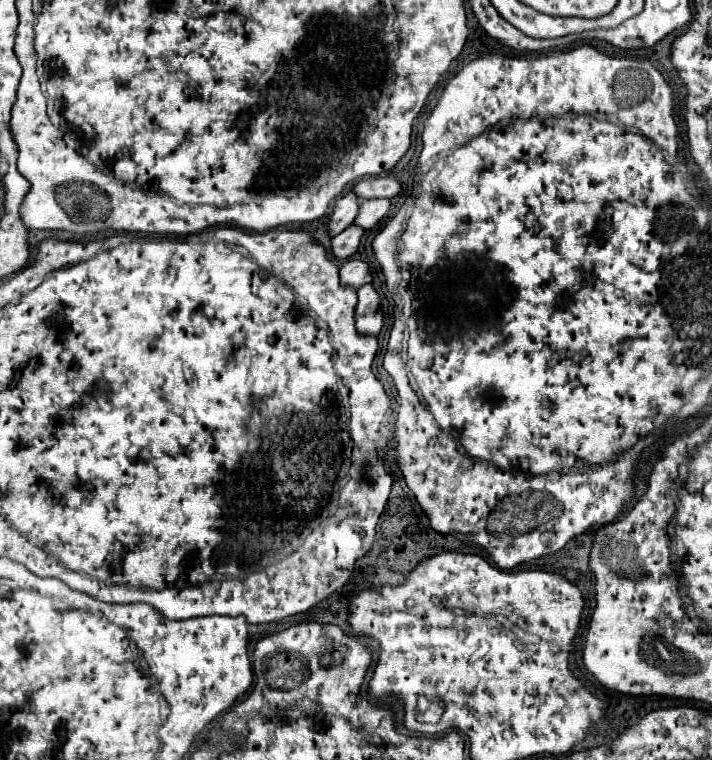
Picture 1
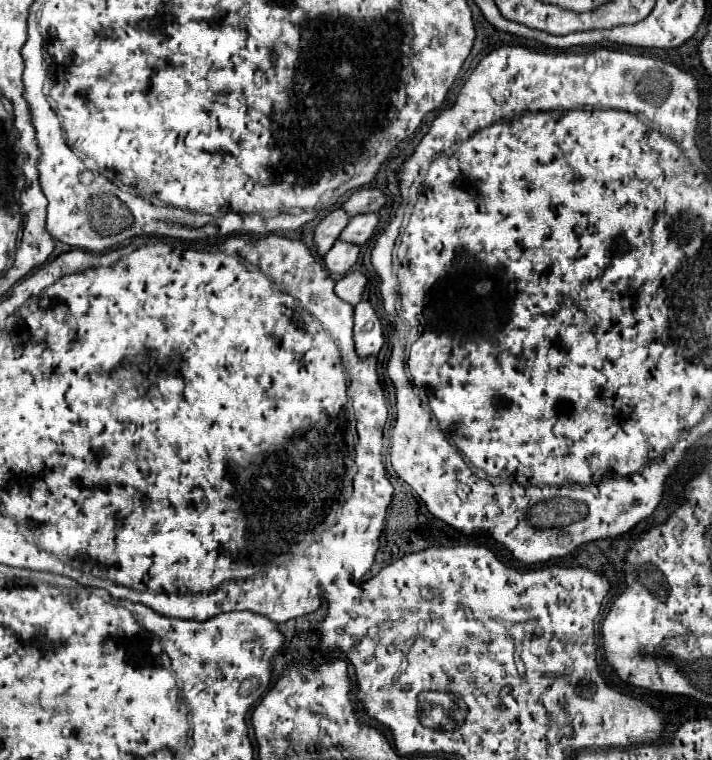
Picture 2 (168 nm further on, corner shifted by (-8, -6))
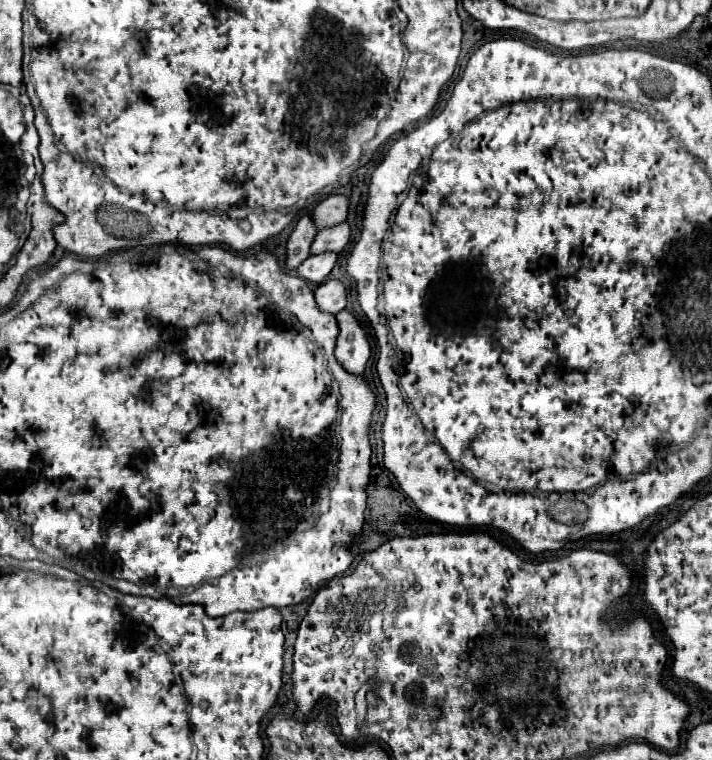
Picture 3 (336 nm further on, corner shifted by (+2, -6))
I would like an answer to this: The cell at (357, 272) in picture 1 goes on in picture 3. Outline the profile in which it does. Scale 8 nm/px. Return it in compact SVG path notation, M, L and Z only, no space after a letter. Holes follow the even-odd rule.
M327 280L315 288L315 300L321 310L337 314L347 304L347 290L341 280Z

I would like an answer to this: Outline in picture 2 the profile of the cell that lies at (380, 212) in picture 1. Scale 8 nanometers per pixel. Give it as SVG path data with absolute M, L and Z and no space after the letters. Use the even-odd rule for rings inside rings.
M361 214L361 216L353 216L353 218L349 220L349 226L345 226L345 230L341 232L339 240L361 246L361 244L365 244L365 242L371 238L371 234L373 234L377 222L379 222L377 214Z

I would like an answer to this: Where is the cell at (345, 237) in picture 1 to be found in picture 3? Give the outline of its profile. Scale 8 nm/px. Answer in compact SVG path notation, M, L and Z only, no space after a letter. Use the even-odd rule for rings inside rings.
M321 252L321 254L313 254L309 256L295 272L305 278L307 282L315 282L315 284L321 284L323 280L327 280L327 276L331 274L335 262L337 262L339 254L337 252Z

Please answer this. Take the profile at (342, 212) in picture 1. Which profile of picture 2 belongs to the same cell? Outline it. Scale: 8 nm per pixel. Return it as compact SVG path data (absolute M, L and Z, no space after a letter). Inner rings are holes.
M335 208L335 210L327 212L327 216L319 222L319 226L313 232L313 242L315 242L319 256L327 254L327 250L335 244L337 236L347 226L347 222L349 222L349 216L345 214L345 210Z

